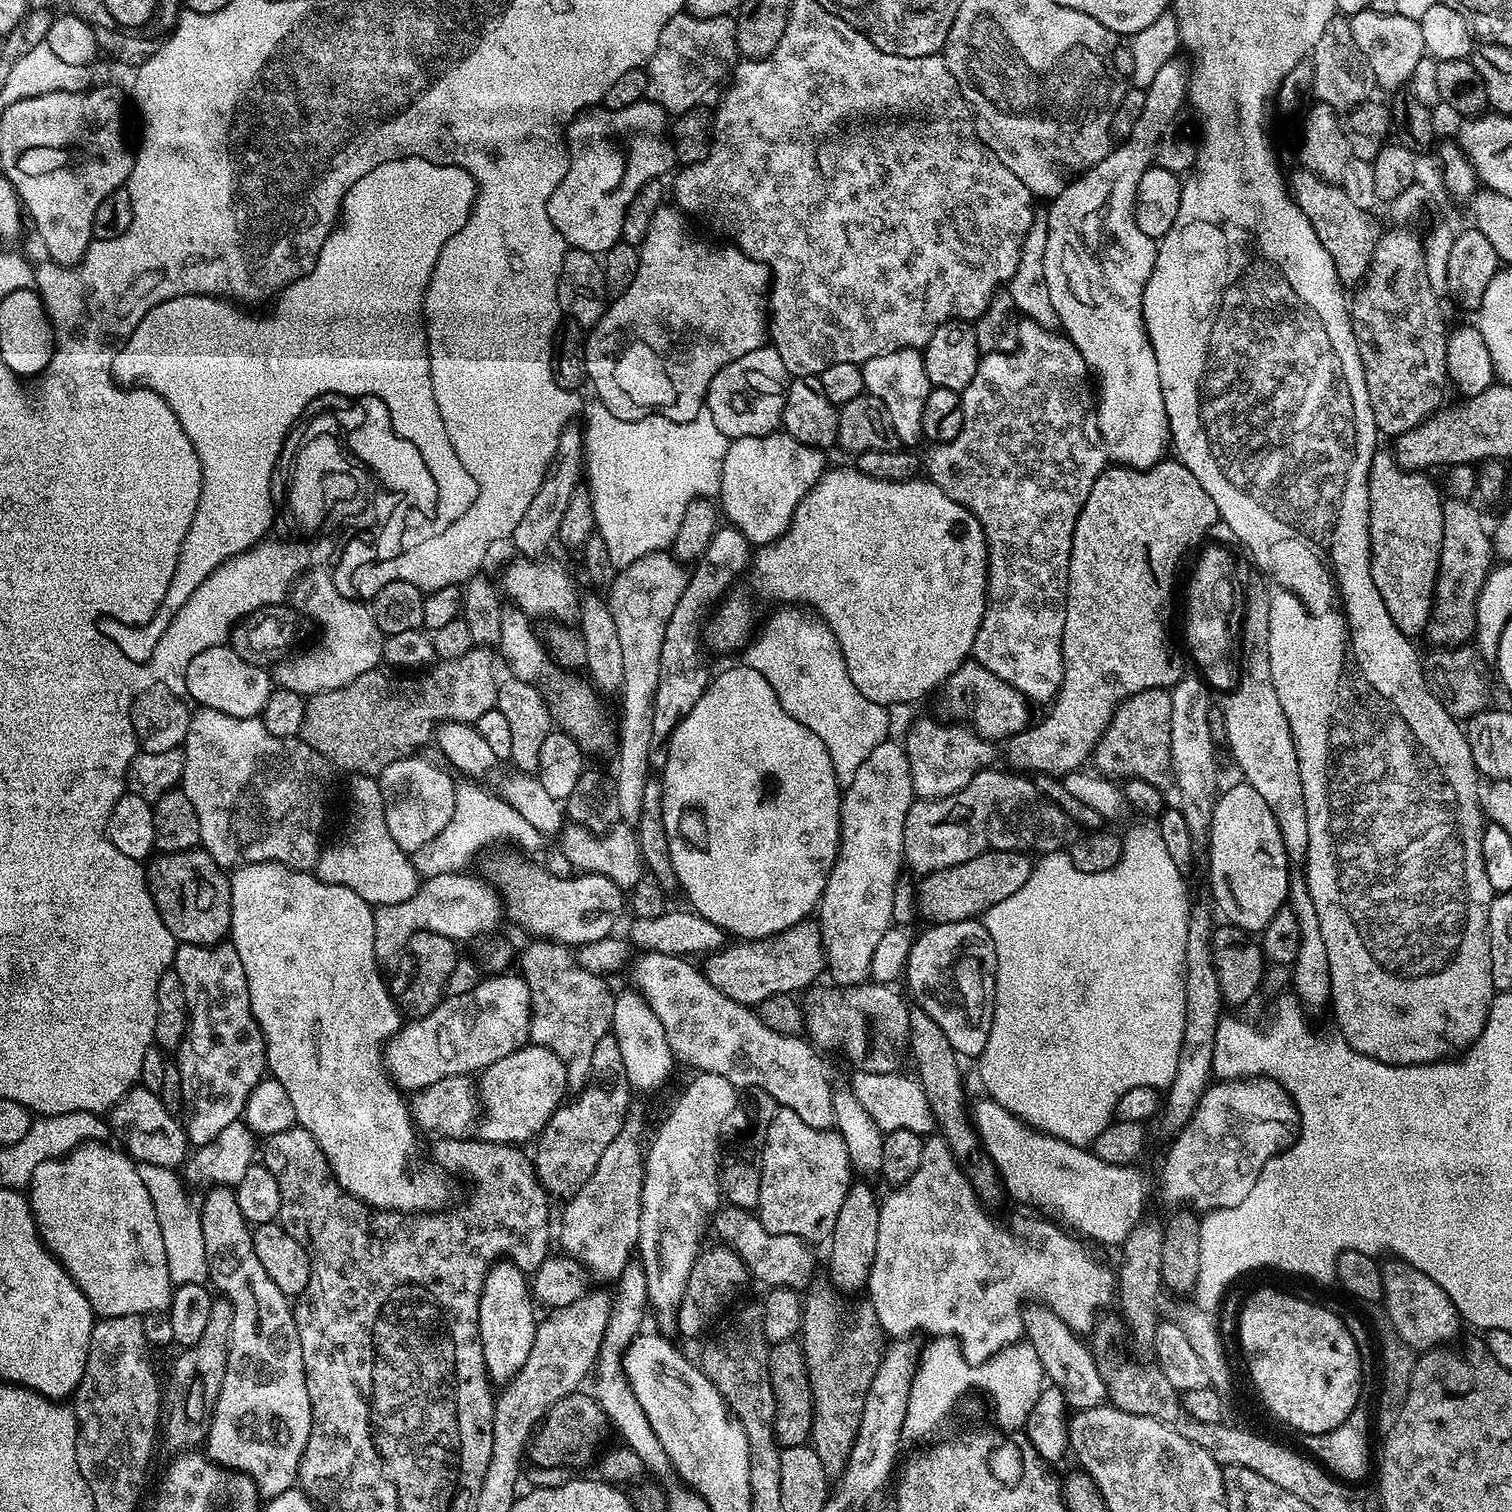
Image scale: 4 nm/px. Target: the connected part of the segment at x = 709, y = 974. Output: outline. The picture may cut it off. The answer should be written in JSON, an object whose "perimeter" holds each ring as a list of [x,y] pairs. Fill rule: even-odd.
{"perimeter":[[[811,919],[761,940],[729,943],[720,951],[711,953],[704,962],[704,977],[714,990],[720,990],[726,998],[734,998],[734,1002],[749,1006],[758,1006],[771,996],[796,994],[799,988],[818,979],[820,972],[822,976],[826,968],[820,925]]]}

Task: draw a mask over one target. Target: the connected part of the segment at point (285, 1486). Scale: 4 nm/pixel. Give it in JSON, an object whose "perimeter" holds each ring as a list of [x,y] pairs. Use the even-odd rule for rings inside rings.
{"perimeter":[[[212,1186],[207,1191],[204,1205],[199,1205],[198,1211],[202,1222],[202,1238],[206,1242],[208,1280],[223,1299],[231,1302],[234,1326],[222,1390],[218,1394],[216,1409],[212,1411],[212,1424],[208,1427],[206,1455],[214,1464],[243,1472],[255,1482],[261,1497],[273,1498],[297,1487],[302,1454],[312,1433],[312,1403],[310,1390],[306,1386],[296,1314],[289,1297],[284,1296],[278,1286],[274,1286],[270,1274],[266,1274],[262,1262],[258,1262],[258,1254],[254,1254],[252,1228],[242,1210],[238,1210],[235,1191],[228,1186]]]}

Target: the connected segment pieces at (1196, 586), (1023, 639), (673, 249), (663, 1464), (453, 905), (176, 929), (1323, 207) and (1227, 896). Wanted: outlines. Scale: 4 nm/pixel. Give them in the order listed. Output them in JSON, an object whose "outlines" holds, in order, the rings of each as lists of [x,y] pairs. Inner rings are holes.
{"outlines":[[[[1210,544],[1200,556],[1188,584],[1186,594],[1186,644],[1198,664],[1199,673],[1211,689],[1231,692],[1240,681],[1240,629],[1242,627],[1242,614],[1234,602],[1238,600],[1236,585],[1236,561],[1228,552],[1225,545]]],[[[1024,318],[1019,321],[1016,334],[1016,348],[1010,352],[986,353],[981,355],[980,365],[964,391],[960,393],[962,402],[962,430],[958,438],[954,438],[948,444],[937,444],[931,450],[928,460],[926,456],[926,476],[933,484],[943,490],[954,502],[958,502],[966,510],[978,518],[978,522],[984,531],[984,537],[988,543],[988,601],[984,607],[984,617],[980,623],[980,629],[976,635],[976,641],[972,647],[972,656],[975,663],[986,666],[1002,682],[1014,686],[1029,702],[1047,705],[1056,699],[1056,693],[1060,691],[1060,683],[1064,681],[1064,659],[1062,658],[1062,630],[1066,622],[1066,610],[1064,603],[1068,597],[1068,567],[1070,566],[1070,554],[1072,553],[1072,539],[1074,538],[1074,526],[1078,522],[1078,514],[1094,486],[1094,482],[1106,467],[1106,453],[1104,451],[1104,439],[1098,426],[1096,417],[1097,401],[1094,399],[1094,388],[1088,385],[1090,369],[1082,358],[1082,354],[1072,345],[1071,340],[1059,331],[1038,326],[1038,322]]],[[[663,206],[653,214],[645,240],[639,246],[640,261],[638,262],[638,274],[634,274],[634,282],[630,282],[628,289],[609,303],[604,310],[602,319],[587,333],[584,341],[586,370],[588,371],[586,380],[590,388],[592,384],[593,390],[596,391],[595,399],[604,404],[606,410],[610,410],[610,414],[620,412],[620,416],[624,416],[624,408],[620,408],[620,400],[624,400],[624,396],[620,396],[620,392],[628,392],[628,396],[632,396],[632,400],[636,400],[636,406],[644,403],[649,413],[662,415],[667,420],[673,420],[679,424],[690,422],[705,407],[708,387],[714,374],[718,374],[718,370],[730,366],[730,362],[742,358],[742,354],[750,354],[750,350],[765,347],[766,341],[769,339],[770,273],[766,265],[750,258],[742,249],[731,243],[707,244],[702,237],[692,233],[692,228],[687,222],[689,223],[685,213],[675,206]]],[[[630,1262],[622,1270],[619,1279],[615,1281],[617,1288],[616,1296],[611,1301],[609,1310],[609,1321],[606,1322],[605,1336],[602,1338],[600,1354],[594,1367],[594,1378],[596,1376],[596,1389],[594,1395],[604,1412],[607,1423],[616,1427],[616,1432],[621,1436],[623,1443],[638,1458],[642,1458],[645,1469],[653,1477],[664,1478],[673,1471],[671,1462],[668,1461],[666,1450],[662,1448],[657,1434],[651,1429],[647,1421],[646,1413],[638,1404],[638,1398],[630,1390],[630,1382],[624,1373],[624,1351],[630,1347],[632,1341],[642,1332],[644,1327],[644,1311],[649,1311],[648,1287],[646,1286],[646,1274],[639,1263]]],[[[463,871],[458,872],[443,872],[442,874],[438,874],[437,876],[427,877],[421,883],[420,889],[416,891],[411,898],[409,898],[406,902],[398,902],[397,904],[381,904],[374,911],[374,950],[376,951],[376,959],[381,967],[381,969],[388,970],[388,968],[396,968],[399,966],[403,960],[406,960],[406,953],[408,951],[408,943],[410,942],[410,938],[415,932],[433,932],[434,934],[442,934],[446,938],[450,938],[451,940],[455,940],[457,942],[463,942],[463,940],[468,939],[470,936],[476,936],[479,932],[488,932],[492,927],[495,926],[496,923],[499,922],[500,916],[502,920],[502,896],[499,891],[487,879],[481,878],[478,880],[474,876],[464,876]]],[[[203,847],[185,852],[166,852],[147,865],[148,889],[166,922],[166,930],[180,944],[215,946],[229,939],[232,931],[232,885],[229,873]]],[[[1307,170],[1299,171],[1290,176],[1290,191],[1296,199],[1296,205],[1314,226],[1330,258],[1334,258],[1336,276],[1340,283],[1345,286],[1359,285],[1374,258],[1374,250],[1380,241],[1382,227],[1380,228],[1372,212],[1362,210],[1362,206],[1354,206],[1353,200],[1344,193],[1339,183],[1324,180],[1318,174]]],[[[1237,782],[1236,785],[1233,786],[1233,788],[1228,788],[1219,793],[1216,798],[1216,805],[1214,806],[1214,814],[1212,815],[1212,825],[1210,826],[1210,830],[1208,831],[1208,838],[1206,841],[1206,847],[1208,847],[1208,884],[1210,887],[1212,887],[1212,896],[1214,899],[1216,899],[1215,907],[1218,909],[1220,907],[1220,912],[1222,915],[1225,916],[1227,923],[1229,925],[1243,928],[1245,932],[1249,934],[1259,934],[1264,931],[1264,927],[1270,922],[1270,918],[1274,918],[1274,914],[1278,914],[1278,910],[1280,908],[1285,907],[1286,901],[1289,899],[1290,896],[1290,875],[1288,876],[1288,867],[1290,867],[1290,861],[1288,859],[1288,855],[1286,854],[1286,846],[1282,842],[1282,834],[1280,833],[1280,827],[1278,826],[1278,822],[1274,822],[1274,814],[1270,814],[1270,806],[1266,806],[1266,802],[1262,798],[1262,794],[1258,794],[1258,790],[1254,790],[1254,786],[1250,786],[1249,784],[1245,784],[1243,782]]]]}

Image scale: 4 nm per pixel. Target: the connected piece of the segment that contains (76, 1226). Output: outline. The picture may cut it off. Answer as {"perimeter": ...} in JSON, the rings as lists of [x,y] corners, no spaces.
{"perimeter":[[[104,1142],[80,1144],[67,1155],[60,1156],[55,1160],[44,1161],[34,1170],[26,1195],[28,1197],[28,1205],[32,1208],[32,1216],[36,1220],[38,1235],[44,1241],[44,1245],[48,1247],[49,1252],[59,1260],[60,1265],[70,1274],[72,1281],[82,1290],[82,1294],[86,1294],[93,1313],[97,1317],[138,1316],[144,1318],[147,1317],[147,1312],[167,1313],[172,1306],[174,1285],[168,1273],[166,1246],[162,1242],[162,1230],[158,1226],[158,1218],[154,1210],[154,1202],[150,1198],[150,1190],[146,1190],[146,1182],[142,1182],[142,1174],[137,1161],[133,1160],[127,1152],[119,1147],[116,1147],[116,1149],[107,1148],[108,1146]]]}

